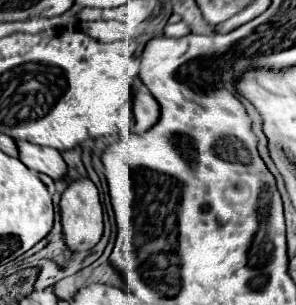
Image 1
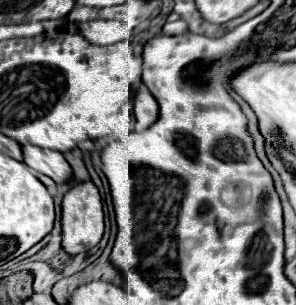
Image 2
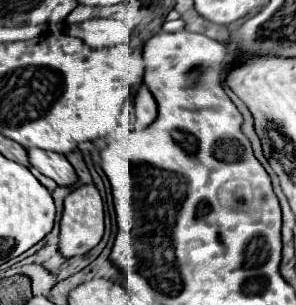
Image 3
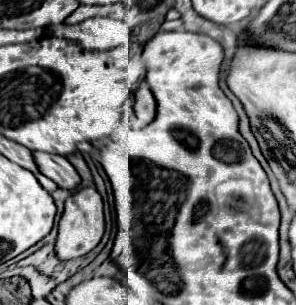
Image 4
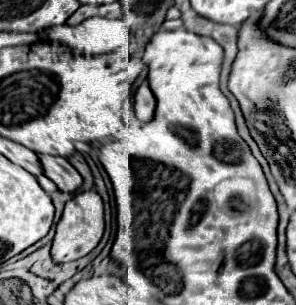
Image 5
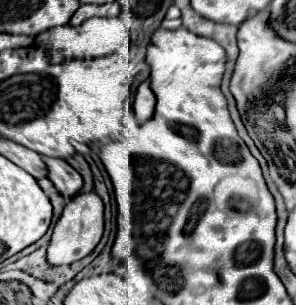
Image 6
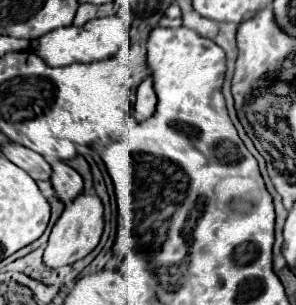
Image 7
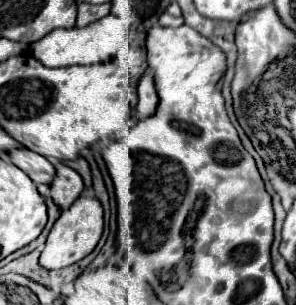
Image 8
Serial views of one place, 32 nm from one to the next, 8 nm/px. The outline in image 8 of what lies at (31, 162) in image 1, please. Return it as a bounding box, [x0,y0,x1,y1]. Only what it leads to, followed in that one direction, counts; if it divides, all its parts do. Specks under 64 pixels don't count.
[52,160,84,208]

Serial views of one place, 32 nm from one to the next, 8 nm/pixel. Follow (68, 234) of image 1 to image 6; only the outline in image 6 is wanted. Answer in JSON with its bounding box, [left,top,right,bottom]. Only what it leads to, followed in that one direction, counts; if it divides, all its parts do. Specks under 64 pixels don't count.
[48,192,104,266]

